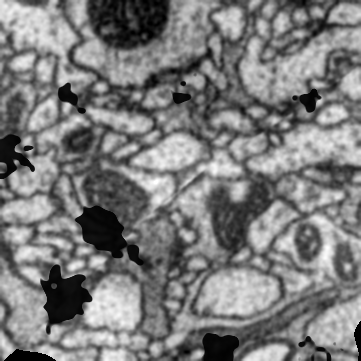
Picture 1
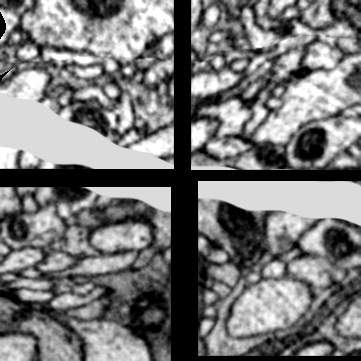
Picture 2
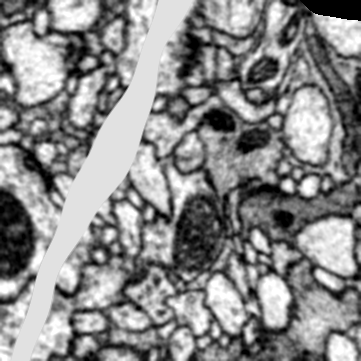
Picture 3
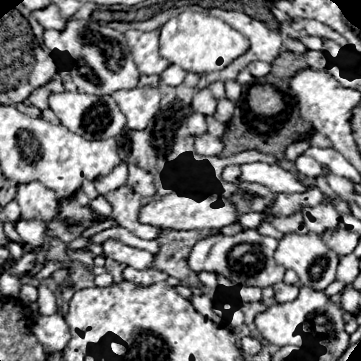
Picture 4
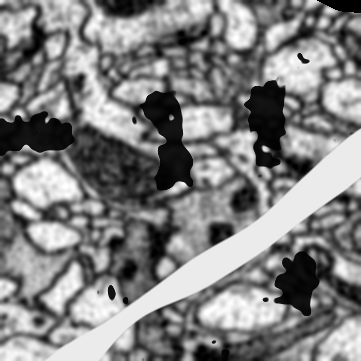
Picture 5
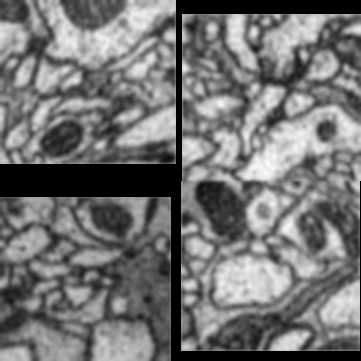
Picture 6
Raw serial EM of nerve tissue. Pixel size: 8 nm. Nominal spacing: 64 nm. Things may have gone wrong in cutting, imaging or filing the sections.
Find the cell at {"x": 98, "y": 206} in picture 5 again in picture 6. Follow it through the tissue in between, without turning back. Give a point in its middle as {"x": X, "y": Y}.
{"x": 64, "y": 248}

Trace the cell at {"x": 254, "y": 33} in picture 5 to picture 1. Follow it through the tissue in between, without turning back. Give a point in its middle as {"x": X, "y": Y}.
{"x": 231, "y": 21}

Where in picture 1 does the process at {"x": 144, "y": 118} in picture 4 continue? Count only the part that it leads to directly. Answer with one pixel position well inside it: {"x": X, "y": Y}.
{"x": 261, "y": 233}

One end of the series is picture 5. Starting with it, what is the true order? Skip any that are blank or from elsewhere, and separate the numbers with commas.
5, 3, 1, 6, 2, 4

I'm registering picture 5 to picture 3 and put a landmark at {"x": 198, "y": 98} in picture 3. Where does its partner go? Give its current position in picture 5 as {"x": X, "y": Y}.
{"x": 268, "y": 175}

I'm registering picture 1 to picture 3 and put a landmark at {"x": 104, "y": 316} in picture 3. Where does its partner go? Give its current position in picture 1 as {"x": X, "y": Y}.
{"x": 49, "y": 85}

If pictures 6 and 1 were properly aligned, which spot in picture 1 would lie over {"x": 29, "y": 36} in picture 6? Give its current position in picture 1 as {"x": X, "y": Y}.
{"x": 50, "y": 34}

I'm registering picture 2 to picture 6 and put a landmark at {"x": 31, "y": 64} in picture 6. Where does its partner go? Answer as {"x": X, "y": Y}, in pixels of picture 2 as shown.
{"x": 32, "y": 43}

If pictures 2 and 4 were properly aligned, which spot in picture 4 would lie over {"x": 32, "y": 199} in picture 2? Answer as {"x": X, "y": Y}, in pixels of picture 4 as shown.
{"x": 286, "y": 278}

